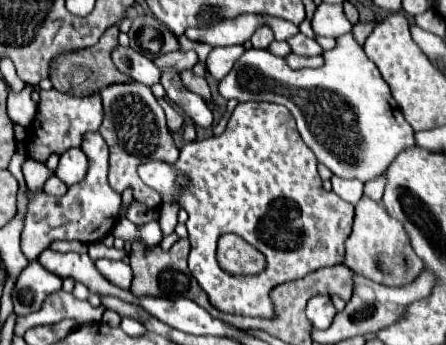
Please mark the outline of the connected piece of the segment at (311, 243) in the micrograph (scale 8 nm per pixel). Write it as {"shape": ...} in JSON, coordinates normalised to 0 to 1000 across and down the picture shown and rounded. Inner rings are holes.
{"shape":[[[540,296],[522,319],[513,359],[496,394],[415,417],[392,475],[330,464],[325,475],[309,481],[307,499],[330,539],[361,562],[365,591],[397,580],[397,591],[419,609],[424,638],[415,655],[424,667],[428,701],[424,783],[469,858],[469,875],[496,904],[567,922],[612,922],[617,881],[603,846],[621,823],[666,812],[684,800],[693,783],[711,783],[720,771],[751,771],[769,759],[769,707],[787,672],[791,597],[765,580],[751,557],[724,551],[720,516],[711,504],[711,458],[702,452],[702,441],[693,441],[693,429],[666,383],[657,336],[630,301]],[[401,504],[415,504],[424,516],[424,533],[415,545],[388,539],[388,510]],[[509,672],[540,684],[567,719],[590,730],[599,748],[599,783],[563,806],[518,806],[513,794],[504,794],[482,754],[482,719],[491,684]]]}

